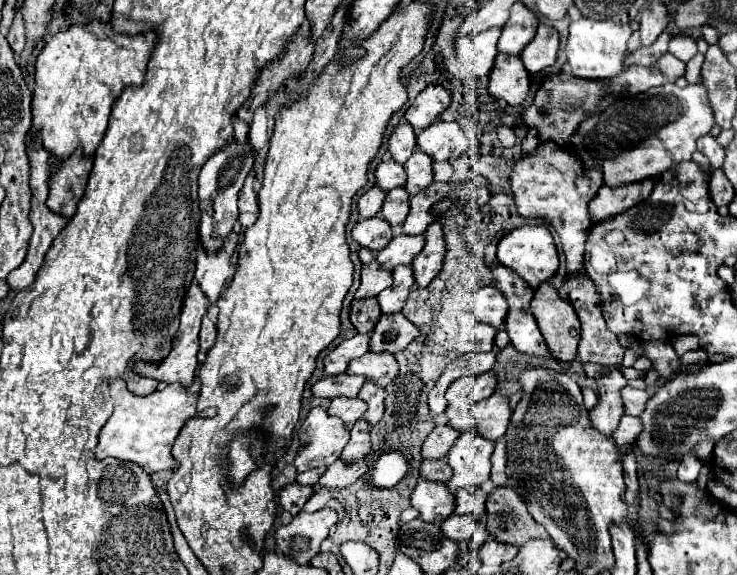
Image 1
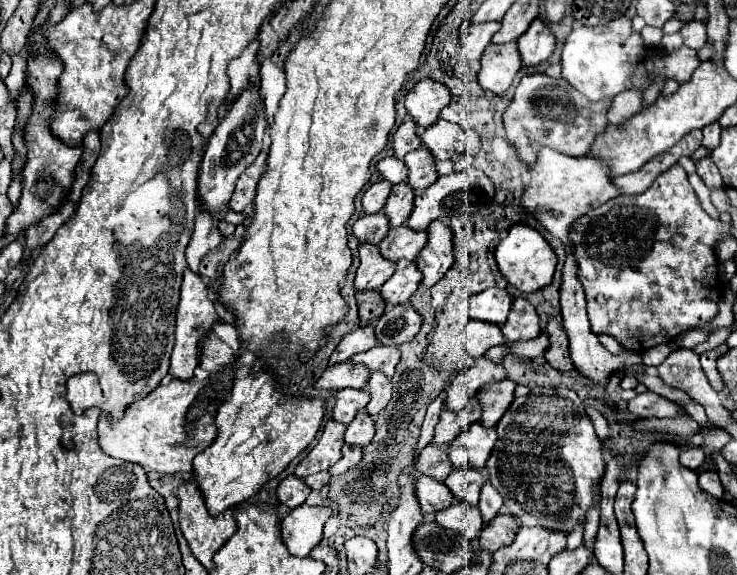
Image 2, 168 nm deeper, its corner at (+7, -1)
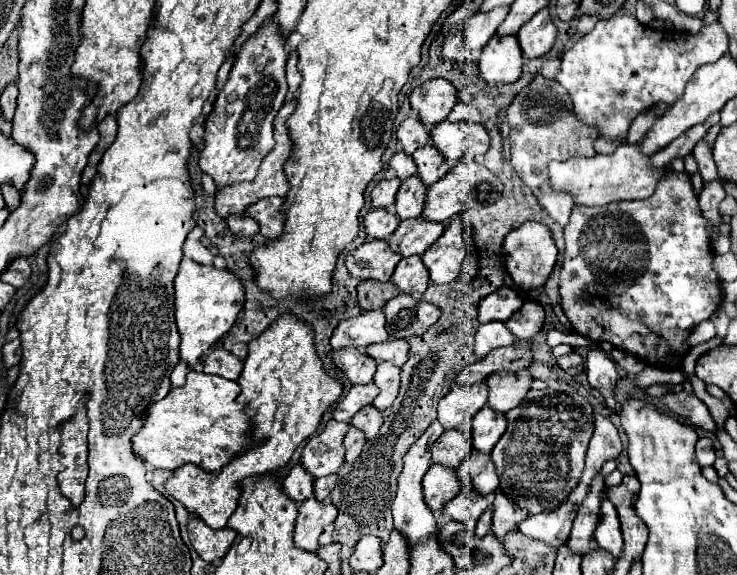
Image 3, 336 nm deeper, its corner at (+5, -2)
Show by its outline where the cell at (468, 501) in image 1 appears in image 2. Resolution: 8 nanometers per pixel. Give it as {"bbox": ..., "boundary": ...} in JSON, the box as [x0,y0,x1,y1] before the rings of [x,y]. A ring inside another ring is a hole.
{"bbox":[445,469,483,505],"boundary":[[[455,469],[445,479],[445,485],[451,489],[451,493],[457,499],[461,499],[469,505],[477,505],[479,503],[479,489],[483,485],[483,475],[473,469]]]}

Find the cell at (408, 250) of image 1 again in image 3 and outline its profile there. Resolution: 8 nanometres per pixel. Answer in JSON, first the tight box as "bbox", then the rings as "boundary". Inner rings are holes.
{"bbox":[389,218,445,256],"boundary":[[[423,218],[401,220],[399,228],[389,238],[389,246],[401,256],[423,254],[445,230],[441,222],[427,222]]]}

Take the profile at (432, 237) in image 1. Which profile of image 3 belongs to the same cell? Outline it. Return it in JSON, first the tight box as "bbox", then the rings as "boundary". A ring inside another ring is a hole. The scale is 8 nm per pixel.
{"bbox":[423,218,467,284],"boundary":[[[461,218],[451,220],[441,238],[423,254],[423,264],[429,268],[435,284],[449,284],[461,274],[461,266],[467,256],[463,226]]]}

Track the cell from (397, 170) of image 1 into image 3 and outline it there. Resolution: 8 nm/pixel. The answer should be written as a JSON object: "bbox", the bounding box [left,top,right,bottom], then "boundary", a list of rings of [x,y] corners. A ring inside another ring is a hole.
{"bbox":[389,152,417,180],"boundary":[[[397,152],[397,154],[393,154],[389,166],[395,170],[397,178],[401,178],[401,180],[405,180],[405,178],[409,178],[409,176],[413,176],[413,174],[417,172],[417,164],[415,164],[415,160],[413,160],[411,156],[407,156],[405,152]]]}

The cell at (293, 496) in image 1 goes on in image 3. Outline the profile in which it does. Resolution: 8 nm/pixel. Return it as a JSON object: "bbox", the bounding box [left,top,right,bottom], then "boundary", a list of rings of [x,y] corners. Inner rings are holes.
{"bbox":[283,464,313,502],"boundary":[[[295,464],[283,480],[283,490],[295,502],[303,502],[313,496],[313,476],[303,468],[303,464]]]}

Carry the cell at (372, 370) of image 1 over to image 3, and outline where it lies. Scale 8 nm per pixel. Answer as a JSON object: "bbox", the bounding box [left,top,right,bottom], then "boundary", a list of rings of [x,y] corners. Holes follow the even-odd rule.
{"bbox":[365,340,409,366],"boundary":[[[387,340],[387,342],[383,342],[383,344],[367,346],[365,352],[367,352],[371,358],[375,358],[377,362],[391,360],[395,366],[401,366],[401,364],[407,360],[409,342],[407,342],[407,340]]]}

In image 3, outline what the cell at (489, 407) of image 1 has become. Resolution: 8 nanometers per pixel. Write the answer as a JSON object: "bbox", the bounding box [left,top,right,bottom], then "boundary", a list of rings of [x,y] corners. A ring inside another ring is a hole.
{"bbox":[487,370,533,412],"boundary":[[[517,370],[513,372],[513,376],[491,374],[487,378],[489,404],[499,412],[507,412],[519,406],[519,402],[523,400],[523,396],[527,396],[531,388],[531,382],[533,382],[533,376],[529,370]]]}

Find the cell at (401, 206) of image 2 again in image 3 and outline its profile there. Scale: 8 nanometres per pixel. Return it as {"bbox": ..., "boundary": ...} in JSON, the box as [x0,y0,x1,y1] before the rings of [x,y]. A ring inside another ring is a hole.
{"bbox":[395,174,427,220],"boundary":[[[417,174],[403,180],[403,184],[397,192],[397,200],[395,200],[397,216],[401,220],[419,218],[421,210],[423,210],[423,204],[425,204],[425,196],[427,196],[427,186],[419,180]]]}

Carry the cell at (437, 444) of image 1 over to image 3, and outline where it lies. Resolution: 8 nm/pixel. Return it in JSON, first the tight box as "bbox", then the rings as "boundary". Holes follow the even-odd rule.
{"bbox":[439,382,487,430],"boundary":[[[487,382],[481,384],[453,384],[451,392],[439,402],[439,422],[445,430],[459,428],[465,422],[473,420],[473,416],[487,404]]]}

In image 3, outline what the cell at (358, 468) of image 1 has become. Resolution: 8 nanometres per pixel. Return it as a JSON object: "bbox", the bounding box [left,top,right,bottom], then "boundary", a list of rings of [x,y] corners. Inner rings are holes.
{"bbox":[343,426,365,462],"boundary":[[[349,426],[349,432],[345,434],[345,440],[343,440],[343,446],[347,450],[347,462],[353,462],[361,454],[363,444],[365,444],[363,432],[359,432],[355,426]]]}

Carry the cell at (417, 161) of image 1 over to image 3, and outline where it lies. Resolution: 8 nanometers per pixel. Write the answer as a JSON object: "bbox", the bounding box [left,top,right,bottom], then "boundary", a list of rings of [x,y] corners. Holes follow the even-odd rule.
{"bbox":[413,144,449,186],"boundary":[[[425,144],[423,148],[417,148],[413,152],[413,160],[417,162],[419,176],[427,186],[435,184],[439,178],[443,178],[449,172],[445,156],[437,148],[433,148],[433,144]]]}

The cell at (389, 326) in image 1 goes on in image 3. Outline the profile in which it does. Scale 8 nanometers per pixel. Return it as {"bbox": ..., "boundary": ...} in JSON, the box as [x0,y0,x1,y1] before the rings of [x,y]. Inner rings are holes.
{"bbox":[383,294,441,338],"boundary":[[[407,294],[391,298],[383,310],[391,338],[411,338],[423,334],[441,316],[441,310],[435,304]]]}

